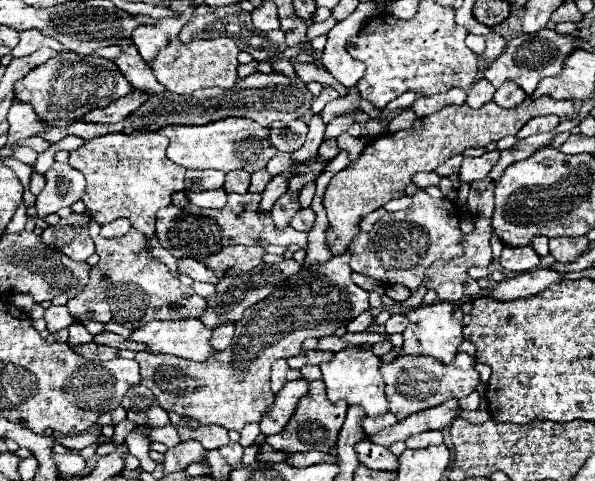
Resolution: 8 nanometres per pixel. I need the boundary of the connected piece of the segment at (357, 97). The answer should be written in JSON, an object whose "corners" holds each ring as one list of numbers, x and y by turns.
{"corners":[[353,86,353,88,347,88,347,94,343,94,343,96,331,100,331,102,323,108,321,116,323,116,325,124,327,124,327,122,333,120,335,116,359,112,359,104,361,104,361,94,359,94,357,86]]}

